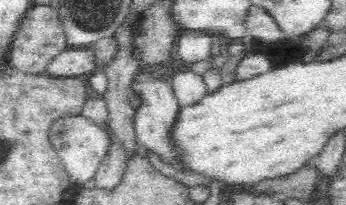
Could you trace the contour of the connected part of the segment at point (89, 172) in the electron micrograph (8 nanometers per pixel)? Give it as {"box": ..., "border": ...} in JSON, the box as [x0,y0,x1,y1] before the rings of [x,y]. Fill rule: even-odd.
{"box":[51,115,115,187],"border":[[[84,115],[56,121],[52,127],[51,139],[64,162],[70,181],[77,187],[93,179],[100,164],[107,160],[107,155],[111,152],[111,146],[115,142],[107,129],[96,126]]]}

